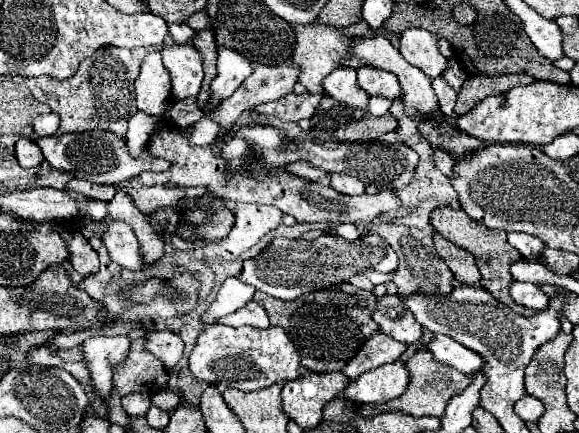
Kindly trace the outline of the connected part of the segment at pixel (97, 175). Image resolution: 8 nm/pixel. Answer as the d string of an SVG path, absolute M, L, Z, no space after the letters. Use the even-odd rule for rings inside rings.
M93 129L87 133L75 133L75 135L51 135L35 141L39 149L43 151L47 163L55 169L69 171L79 179L87 179L91 183L103 183L103 185L119 185L135 175L141 175L143 171L163 171L167 169L167 161L159 157L151 157L147 149L135 159L129 155L125 139L115 137L113 133Z

